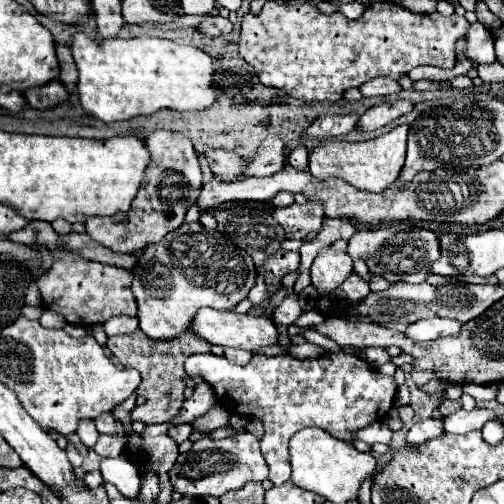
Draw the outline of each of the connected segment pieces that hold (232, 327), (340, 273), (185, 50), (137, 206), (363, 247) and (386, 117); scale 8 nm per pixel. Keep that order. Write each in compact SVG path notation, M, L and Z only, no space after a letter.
M204 307L198 311L192 323L192 333L198 333L198 337L206 339L212 345L220 347L238 347L256 353L262 347L270 347L278 343L278 329L270 317L250 317L250 315L238 315L234 311L214 311Z
M326 247L318 253L312 263L312 285L318 289L320 295L330 295L336 287L348 279L352 269L352 259L344 255L344 251L334 251L334 247Z
M76 33L72 55L80 73L76 85L80 103L88 115L104 123L128 121L162 109L180 113L202 111L218 99L212 83L214 65L210 55L190 45L178 45L160 37L116 37L96 45L88 35Z
M154 131L146 139L148 151L152 155L150 167L146 169L146 183L140 187L132 209L128 213L118 213L116 217L90 217L86 221L86 233L102 247L114 253L136 253L150 243L162 241L164 235L178 229L184 221L186 211L194 205L198 191L202 189L202 171L198 165L192 141L174 131Z
M390 225L378 229L356 231L348 241L346 253L352 259L364 259L368 269L390 283L422 283L430 273L430 265L440 259L440 241L434 231L426 231L412 225Z
M398 101L398 103L390 103L390 105L378 105L378 107L370 107L370 111L366 111L360 119L358 119L358 129L360 131L376 131L384 125L388 125L390 121L394 121L400 115L406 115L408 111L412 111L412 103L410 101Z

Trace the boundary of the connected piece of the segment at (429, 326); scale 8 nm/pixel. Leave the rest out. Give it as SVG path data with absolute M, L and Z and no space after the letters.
M434 317L428 321L416 321L412 323L404 335L414 339L414 341L434 341L440 337L448 337L448 335L456 335L460 331L462 323L454 321L454 319L442 319L442 317Z

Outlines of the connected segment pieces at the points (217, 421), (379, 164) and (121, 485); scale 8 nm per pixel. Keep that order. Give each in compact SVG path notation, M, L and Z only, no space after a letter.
M218 405L218 407L211 408L204 416L192 421L190 424L193 430L207 433L224 427L226 423L228 423L228 411Z
M400 125L400 127L392 129L390 133L380 135L372 141L362 141L362 143L344 143L338 139L326 141L324 145L312 149L308 171L316 181L326 181L328 177L338 177L360 191L382 193L398 179L398 175L402 171L404 155L406 155L406 135L408 135L408 127Z
M124 457L104 459L100 465L100 473L102 473L104 481L116 485L124 497L130 497L130 499L138 497L140 473L130 459L124 459Z

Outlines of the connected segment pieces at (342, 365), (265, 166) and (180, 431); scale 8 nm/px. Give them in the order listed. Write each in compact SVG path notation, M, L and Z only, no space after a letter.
M206 353L188 357L186 373L190 377L200 375L214 389L222 407L238 409L238 415L256 417L264 423L260 449L270 467L268 479L272 485L282 485L290 479L288 441L294 433L304 427L320 427L340 441L354 441L358 429L386 419L384 415L392 409L396 395L392 377L380 375L368 361L346 353L324 353L304 361L290 353L278 357L254 355L244 367Z
M266 139L264 145L258 149L254 159L246 163L244 177L270 177L284 169L286 155L284 155L284 143L280 139Z
M182 423L182 425L174 425L174 427L168 429L168 435L170 435L178 445L180 445L182 441L186 441L186 439L190 437L190 433L192 433L192 427L186 425L186 423Z

